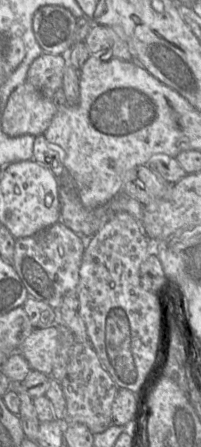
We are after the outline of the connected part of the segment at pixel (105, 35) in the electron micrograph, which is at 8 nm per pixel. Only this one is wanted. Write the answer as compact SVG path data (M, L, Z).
M94 25L84 43L90 55L98 52L111 53L113 57L121 60L133 60L128 44L109 26Z

